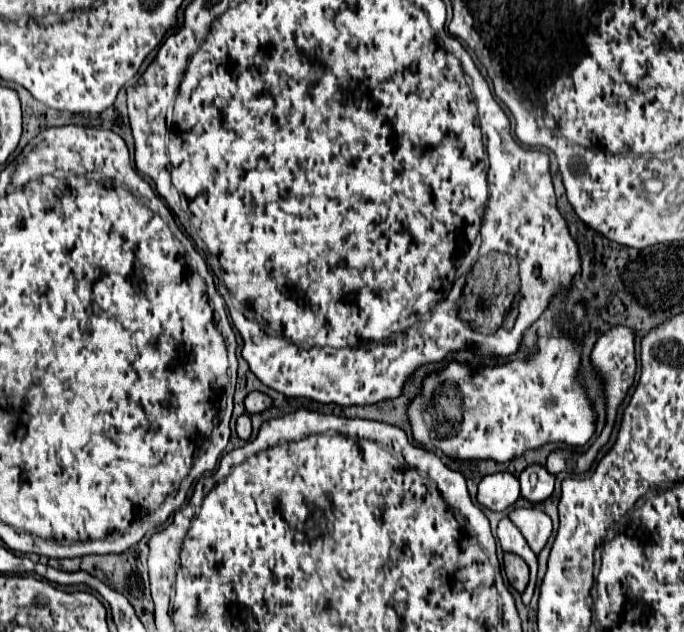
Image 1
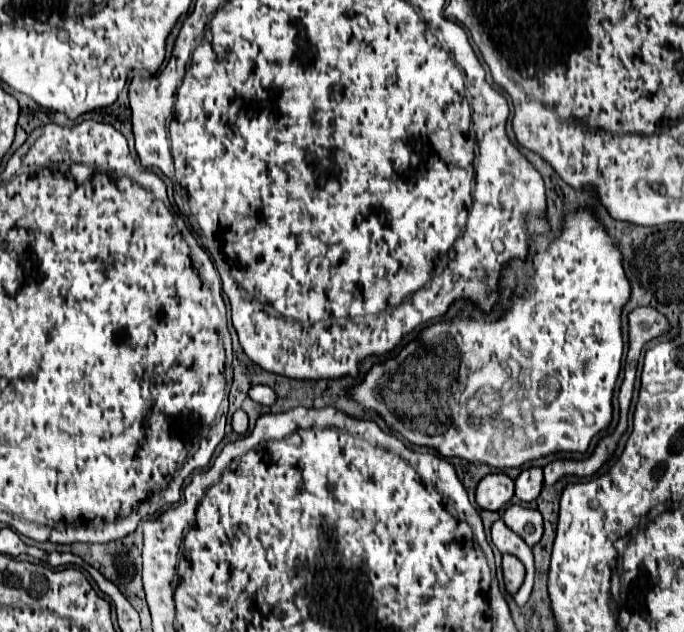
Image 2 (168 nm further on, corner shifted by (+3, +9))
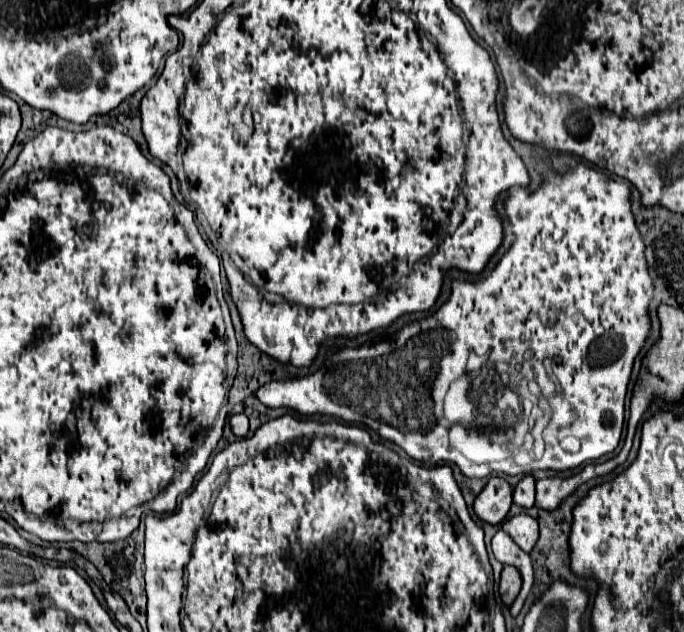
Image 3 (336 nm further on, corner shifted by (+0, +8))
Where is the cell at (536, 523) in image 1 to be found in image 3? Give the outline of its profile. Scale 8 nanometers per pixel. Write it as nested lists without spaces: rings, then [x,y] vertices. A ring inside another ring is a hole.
[[[519,513],[519,515],[511,517],[511,519],[507,519],[501,525],[501,529],[527,553],[533,549],[533,545],[539,539],[539,525],[527,513]]]

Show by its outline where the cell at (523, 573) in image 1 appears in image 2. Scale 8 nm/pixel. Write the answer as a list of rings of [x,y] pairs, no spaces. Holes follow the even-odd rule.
[[[504,554],[502,556],[502,570],[504,570],[504,584],[506,590],[510,594],[516,594],[520,584],[524,582],[524,564],[512,556],[512,554]]]

